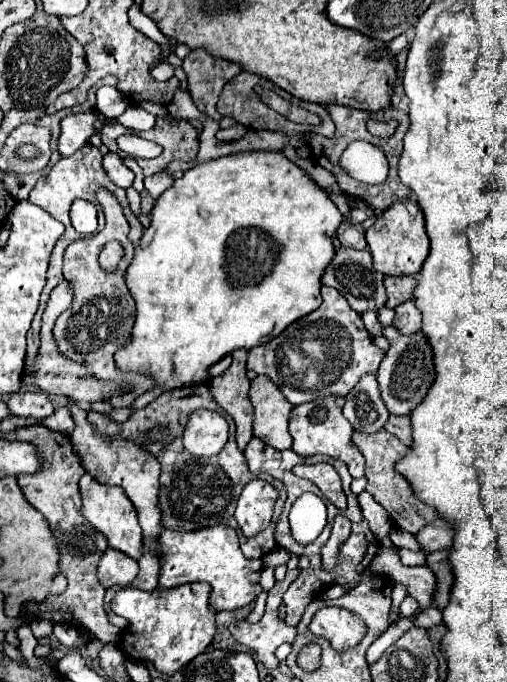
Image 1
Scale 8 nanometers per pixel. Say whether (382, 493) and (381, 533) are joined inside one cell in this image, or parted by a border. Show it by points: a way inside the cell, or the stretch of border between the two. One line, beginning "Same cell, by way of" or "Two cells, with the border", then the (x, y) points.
Two cells, with the border (365, 491), (370, 493), (373, 499), (385, 508), (393, 527)

